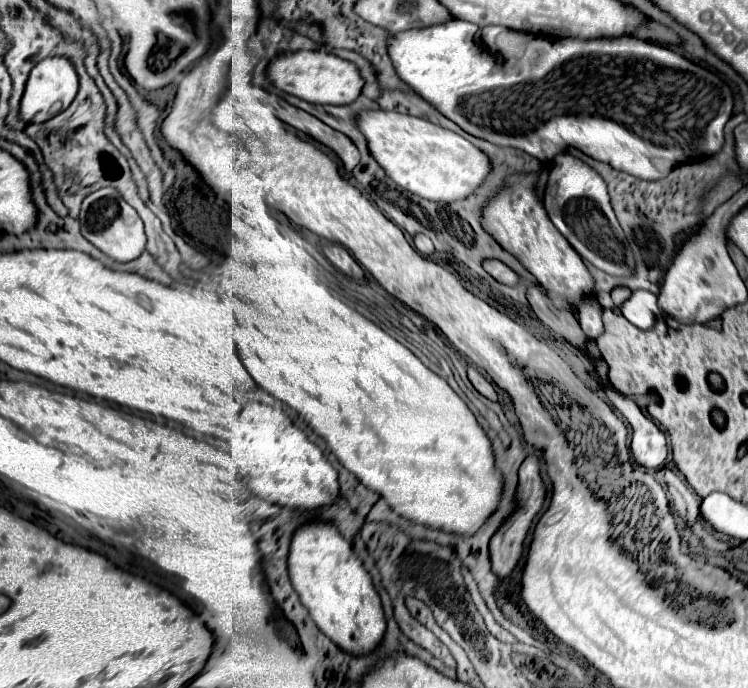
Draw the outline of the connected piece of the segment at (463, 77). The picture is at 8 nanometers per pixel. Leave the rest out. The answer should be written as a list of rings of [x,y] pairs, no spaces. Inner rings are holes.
[[[452,20],[440,26],[430,26],[424,30],[410,30],[410,32],[400,32],[392,36],[390,42],[390,58],[392,64],[396,68],[396,74],[414,88],[414,92],[422,94],[422,98],[426,102],[430,102],[434,108],[438,108],[444,116],[448,116],[450,120],[454,120],[458,126],[462,126],[466,132],[474,134],[474,136],[482,136],[486,140],[490,140],[492,144],[500,144],[500,146],[516,146],[540,160],[552,160],[556,156],[556,152],[564,150],[564,148],[580,148],[582,152],[586,152],[588,156],[600,160],[600,162],[608,162],[612,168],[616,170],[624,170],[636,178],[642,180],[660,180],[666,178],[670,174],[670,170],[676,164],[682,164],[686,160],[696,160],[696,158],[704,158],[704,156],[712,156],[722,148],[724,142],[724,126],[732,116],[732,96],[730,96],[730,88],[710,70],[686,60],[684,56],[658,46],[654,42],[648,40],[640,40],[634,36],[620,36],[620,38],[596,38],[596,40],[578,40],[578,38],[544,38],[544,36],[528,36],[524,32],[512,32],[508,28],[502,26],[476,26],[470,24],[466,20]],[[480,30],[482,40],[488,40],[488,48],[492,52],[480,52],[474,44],[472,44],[472,34]]]

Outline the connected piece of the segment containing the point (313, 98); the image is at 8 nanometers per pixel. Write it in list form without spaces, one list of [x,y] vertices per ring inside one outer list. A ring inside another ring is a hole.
[[[300,50],[292,54],[282,54],[270,64],[268,70],[270,80],[284,92],[294,94],[302,100],[308,100],[312,104],[352,104],[364,86],[364,78],[360,76],[360,70],[334,54],[328,52],[314,52],[314,50]]]

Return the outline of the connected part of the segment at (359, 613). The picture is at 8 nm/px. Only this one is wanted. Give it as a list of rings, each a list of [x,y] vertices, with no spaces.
[[[314,522],[314,524],[304,524],[296,530],[290,546],[290,556],[288,556],[288,572],[290,572],[292,586],[300,596],[300,602],[310,612],[310,618],[344,652],[354,656],[364,656],[370,654],[382,642],[386,632],[386,618],[384,618],[380,596],[372,586],[370,574],[362,568],[362,562],[354,554],[352,544],[340,536],[334,524]]]

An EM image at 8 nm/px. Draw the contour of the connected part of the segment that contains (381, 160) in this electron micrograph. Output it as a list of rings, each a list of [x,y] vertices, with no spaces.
[[[360,112],[360,130],[368,140],[368,148],[386,174],[404,190],[434,202],[454,202],[468,198],[482,186],[492,170],[490,158],[468,142],[464,136],[454,134],[428,120],[398,114],[398,112]]]

